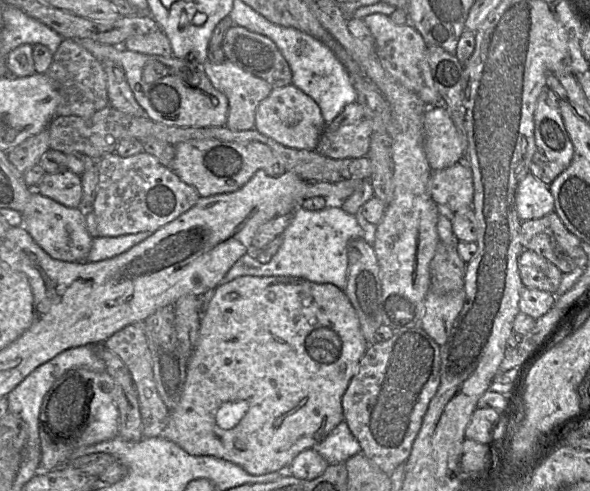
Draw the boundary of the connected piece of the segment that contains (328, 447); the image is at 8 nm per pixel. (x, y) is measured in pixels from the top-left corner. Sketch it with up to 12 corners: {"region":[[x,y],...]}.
{"region":[[343,420],[313,447],[329,464],[345,463],[361,446]]}

